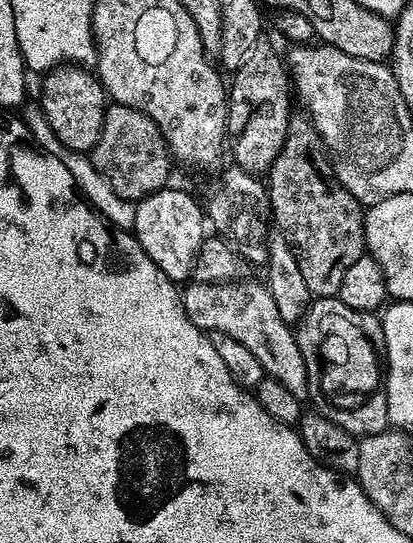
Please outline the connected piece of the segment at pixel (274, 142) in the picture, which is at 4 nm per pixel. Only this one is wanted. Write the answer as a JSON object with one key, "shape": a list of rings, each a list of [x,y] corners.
{"shape":[[[268,33],[257,36],[252,51],[245,56],[244,63],[241,64],[241,68],[234,71],[232,78],[234,78],[233,84],[230,83],[228,91],[227,130],[230,135],[237,134],[233,150],[235,158],[233,160],[242,170],[257,176],[266,173],[273,160],[276,159],[288,132],[288,120],[292,109],[289,100],[291,78],[284,57],[282,60]]]}

